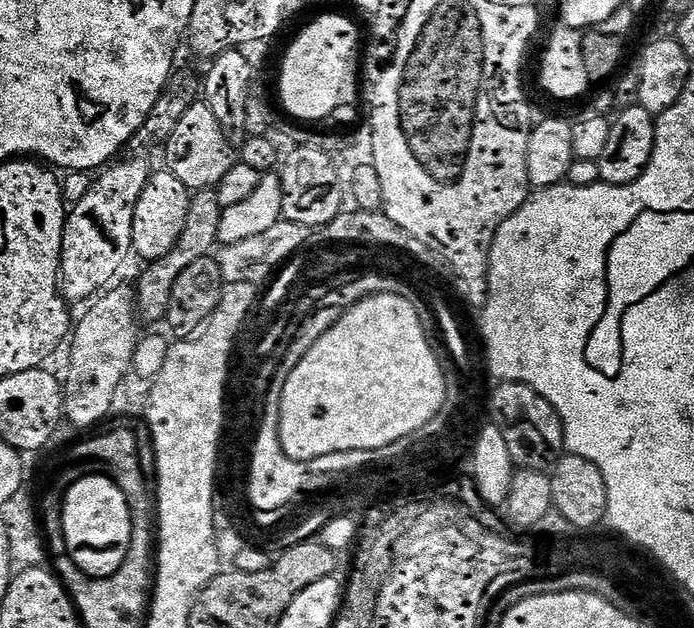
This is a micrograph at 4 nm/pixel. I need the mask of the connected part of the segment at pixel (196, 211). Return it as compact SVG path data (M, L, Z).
M205 190L192 196L190 210L186 214L186 226L182 230L182 238L174 242L174 250L170 250L170 254L151 261L145 267L148 269L141 274L140 281L134 284L136 310L141 321L163 321L167 317L170 310L170 294L174 294L174 282L178 282L178 277L193 262L198 262L198 258L213 255L218 244L218 222L222 222L224 210L218 202L218 194L215 190Z

